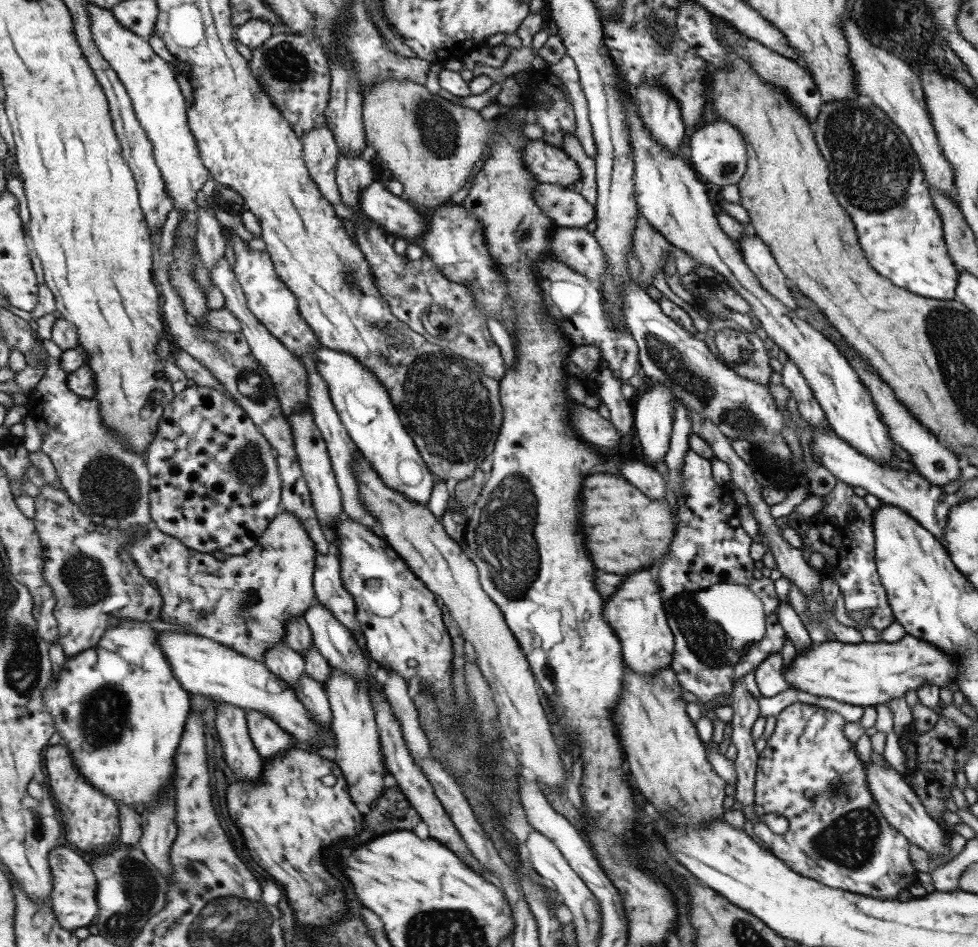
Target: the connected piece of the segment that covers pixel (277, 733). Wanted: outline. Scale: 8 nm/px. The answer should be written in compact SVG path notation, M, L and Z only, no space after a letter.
M247 709L245 716L248 736L260 759L271 759L271 756L285 749L298 746L295 737L290 736L287 731L262 712Z

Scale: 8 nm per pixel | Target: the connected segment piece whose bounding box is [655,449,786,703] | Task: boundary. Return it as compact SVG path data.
M687 449L683 455L680 472L682 478L682 506L677 510L675 538L669 546L667 558L661 562L656 583L664 607L664 615L671 629L674 643L670 669L676 675L683 691L691 692L697 700L705 703L720 694L730 694L734 682L760 663L765 657L782 649L786 636L778 621L777 599L773 581L764 574L762 578L751 576L754 561L749 557L750 534L739 525L738 505L731 497L727 486L712 479L710 459Z

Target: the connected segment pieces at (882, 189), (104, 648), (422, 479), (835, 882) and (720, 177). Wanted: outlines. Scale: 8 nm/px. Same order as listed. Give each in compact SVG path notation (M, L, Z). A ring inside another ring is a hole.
M859 95L851 100L822 103L812 131L828 168L832 193L852 220L861 252L873 271L912 294L936 300L955 299L957 269L946 252L942 220L932 203L916 154L897 125L870 98Z
M125 618L123 624L104 630L95 646L66 657L62 669L51 672L53 680L43 692L44 704L56 721L53 727L77 766L77 773L116 806L123 803L137 816L157 801L159 792L173 778L174 755L189 713L188 692L173 678L156 634L147 621Z
M319 347L312 357L315 370L327 384L329 399L340 423L360 455L370 462L387 488L400 492L415 504L426 506L434 485L433 475L422 461L411 434L401 426L383 384L350 354Z
M796 702L781 709L776 716L773 732L766 740L765 749L758 754L756 761L753 812L755 812L757 817L769 813L781 815L787 819L788 827L785 833L775 834L768 829L766 825L759 821L753 824L752 831L755 836L759 837L770 849L773 856L779 857L784 861L785 865L789 866L789 869L793 870L795 873L801 874L803 877L811 877L813 880L828 886L829 888L840 888L847 892L855 892L857 894L862 894L863 896L882 898L883 900L895 900L900 891L916 881L917 871L911 866L911 861L907 855L908 841L884 819L873 802L873 796L871 796L868 784L865 782L865 776L863 776L861 761L853 749L854 744L851 744L849 740L846 740L845 736L842 734L842 728L845 723L846 722L839 716L839 714L837 714L837 712L806 703Z
M717 119L690 136L690 166L708 187L737 185L746 169L747 153L741 133L732 124Z

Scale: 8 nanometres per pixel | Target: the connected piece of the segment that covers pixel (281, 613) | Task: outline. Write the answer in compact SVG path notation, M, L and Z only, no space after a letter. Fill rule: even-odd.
M282 509L269 521L255 547L240 555L226 556L223 560L217 560L209 553L194 551L153 526L143 539L126 542L122 547L161 596L162 605L158 614L161 621L185 626L192 635L223 644L257 662L264 660L266 650L282 642L286 620L293 616L301 617L315 601L312 589L316 553L314 542L307 537L297 517Z

